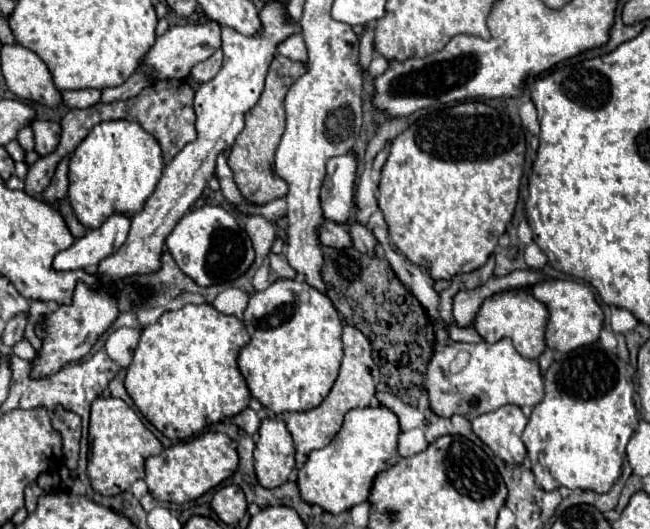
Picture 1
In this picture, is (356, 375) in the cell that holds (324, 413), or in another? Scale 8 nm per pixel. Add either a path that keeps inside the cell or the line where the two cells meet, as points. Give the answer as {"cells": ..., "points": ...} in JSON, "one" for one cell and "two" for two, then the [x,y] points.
{"cells":"one","points":[[343,385]]}

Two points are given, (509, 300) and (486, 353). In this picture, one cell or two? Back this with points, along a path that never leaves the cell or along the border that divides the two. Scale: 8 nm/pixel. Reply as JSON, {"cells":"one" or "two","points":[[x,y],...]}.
{"cells":"two","points":[[484,341],[495,343],[499,342],[499,340],[510,338],[515,350],[523,358],[537,361]]}

